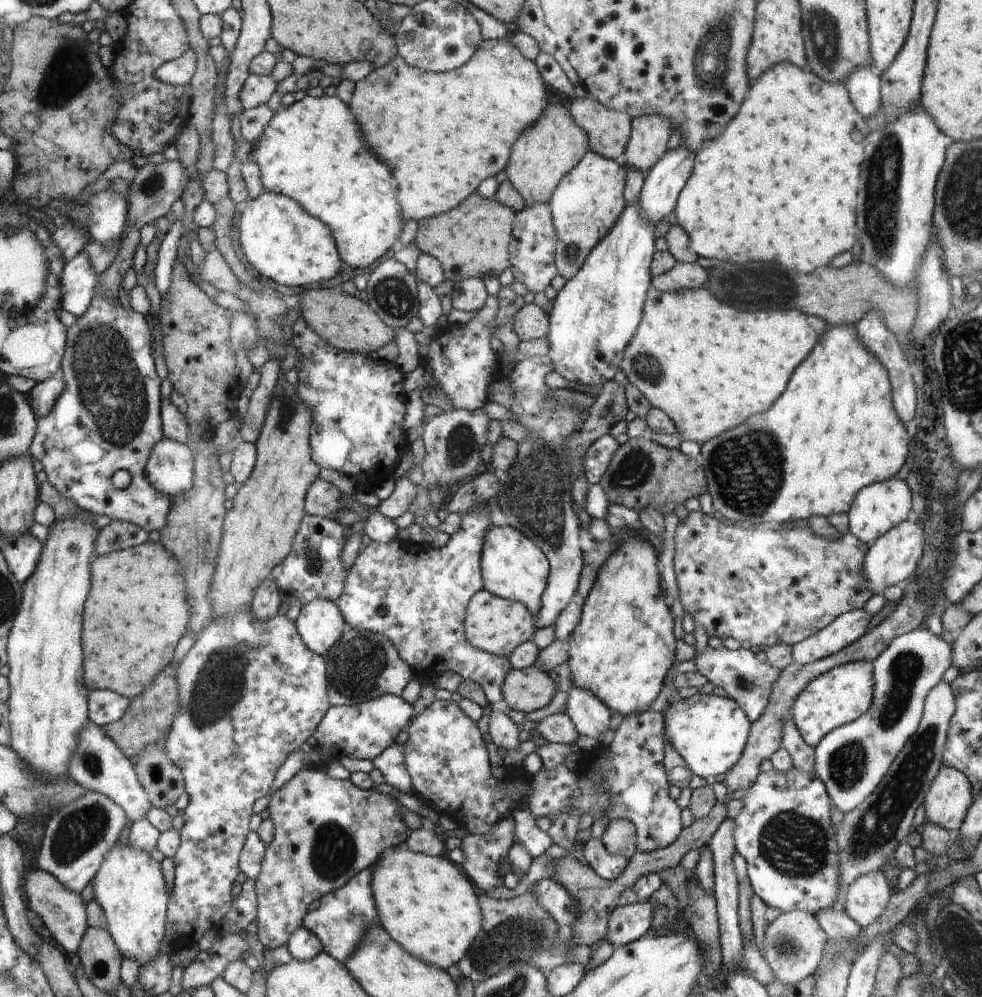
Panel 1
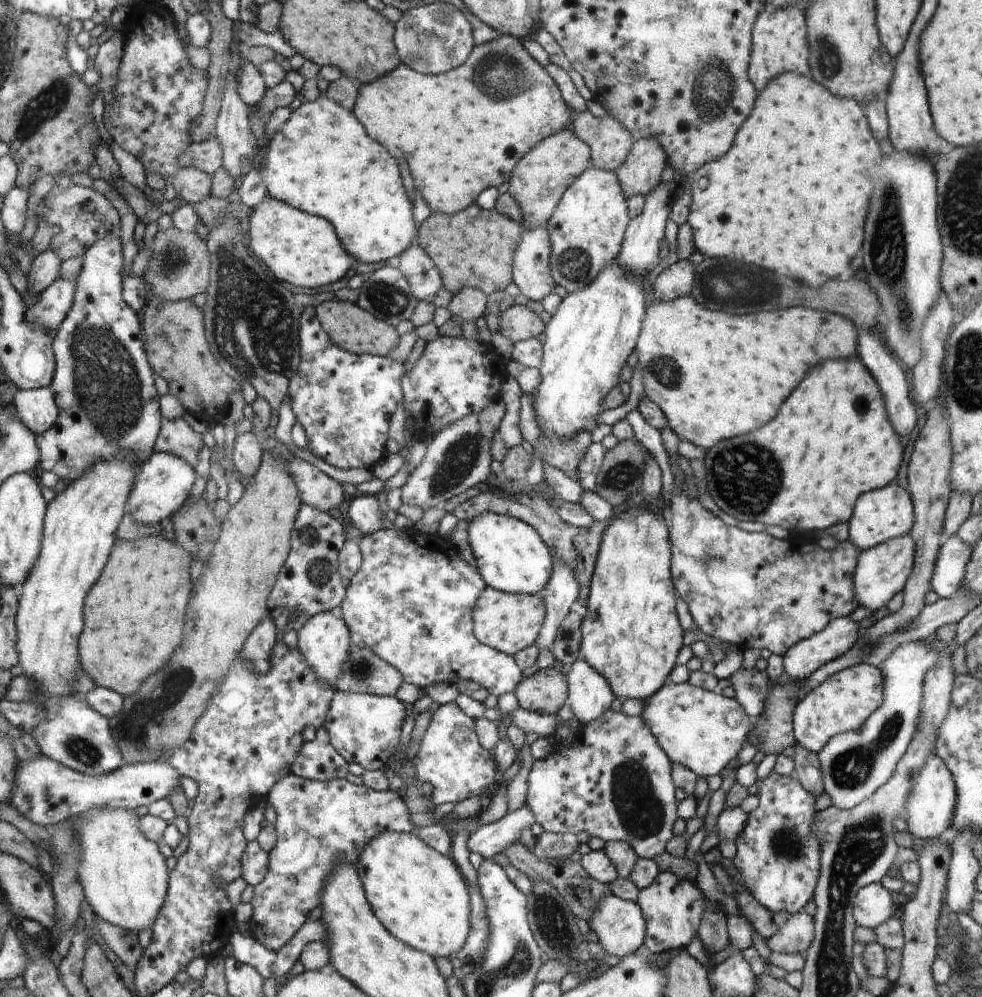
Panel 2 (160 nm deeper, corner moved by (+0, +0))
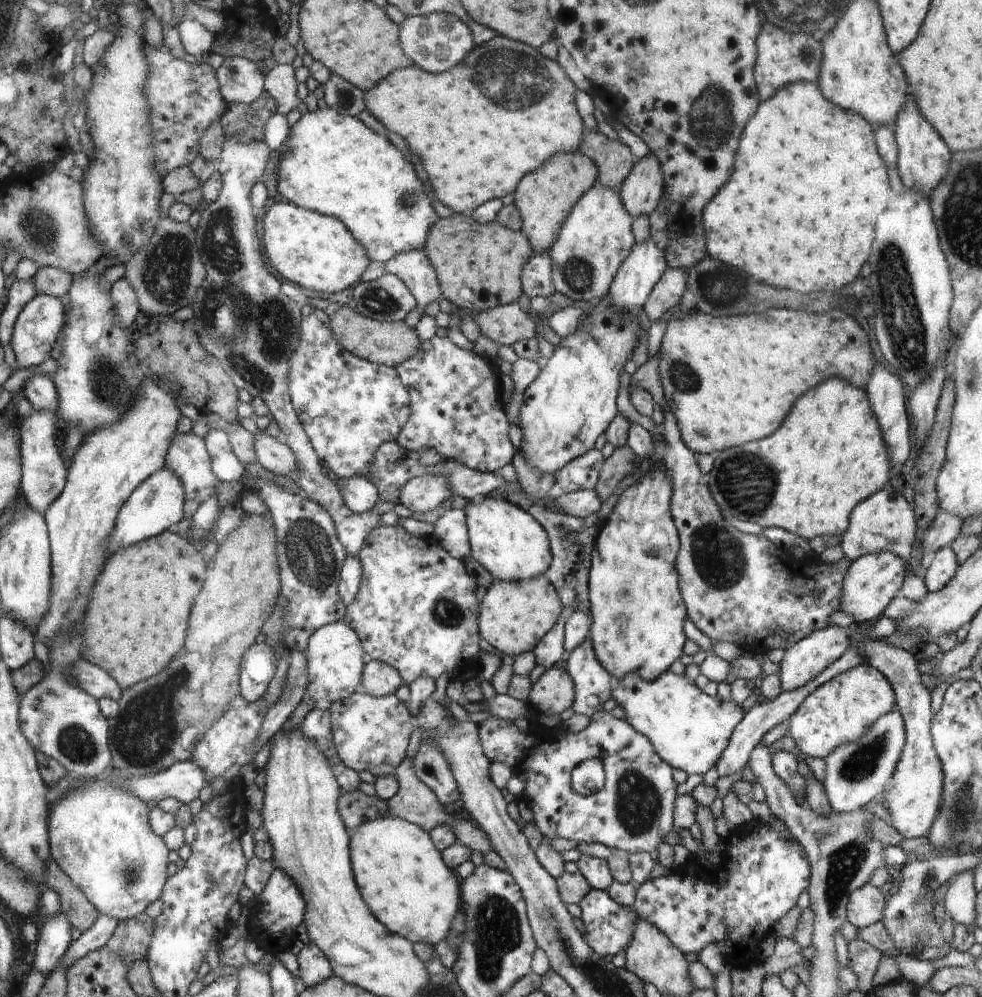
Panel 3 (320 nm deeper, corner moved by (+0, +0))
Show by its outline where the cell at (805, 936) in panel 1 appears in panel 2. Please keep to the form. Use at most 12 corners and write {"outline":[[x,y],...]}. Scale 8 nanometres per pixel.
{"outline":[[793,913],[775,935],[771,952],[802,953],[812,939],[813,916]]}

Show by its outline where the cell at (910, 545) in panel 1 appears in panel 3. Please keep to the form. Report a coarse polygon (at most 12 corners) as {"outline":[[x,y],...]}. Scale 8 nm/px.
{"outline":[[893,552],[852,561],[841,610],[878,618],[898,596],[908,565]]}

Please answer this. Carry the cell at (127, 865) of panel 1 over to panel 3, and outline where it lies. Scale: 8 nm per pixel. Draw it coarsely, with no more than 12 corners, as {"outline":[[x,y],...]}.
{"outline":[[106,774],[51,810],[53,858],[125,921],[163,894],[150,804]]}

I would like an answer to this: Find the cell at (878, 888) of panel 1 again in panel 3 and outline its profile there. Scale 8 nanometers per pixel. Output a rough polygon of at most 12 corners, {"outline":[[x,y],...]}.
{"outline":[[866,884],[850,897],[849,919],[856,928],[884,916],[889,898]]}

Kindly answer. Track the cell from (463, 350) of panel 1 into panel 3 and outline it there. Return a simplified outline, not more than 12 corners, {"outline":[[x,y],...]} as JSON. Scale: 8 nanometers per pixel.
{"outline":[[447,336],[395,369],[417,453],[496,472],[515,454],[487,360]]}

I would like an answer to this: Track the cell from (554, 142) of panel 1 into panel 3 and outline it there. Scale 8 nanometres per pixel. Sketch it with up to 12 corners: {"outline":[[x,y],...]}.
{"outline":[[578,150],[520,179],[513,205],[534,253],[549,252],[598,177]]}

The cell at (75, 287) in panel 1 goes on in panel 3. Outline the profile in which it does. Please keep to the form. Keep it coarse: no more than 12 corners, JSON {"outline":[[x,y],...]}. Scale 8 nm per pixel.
{"outline":[[38,295],[22,311],[12,346],[19,368],[54,358],[64,300]]}

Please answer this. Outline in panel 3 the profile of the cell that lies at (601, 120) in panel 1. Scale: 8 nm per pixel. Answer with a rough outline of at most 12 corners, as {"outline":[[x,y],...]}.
{"outline":[[586,131],[580,150],[597,184],[618,191],[633,170],[622,142]]}

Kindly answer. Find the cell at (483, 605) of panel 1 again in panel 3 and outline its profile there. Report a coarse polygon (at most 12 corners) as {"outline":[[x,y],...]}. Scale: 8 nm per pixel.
{"outline":[[544,574],[494,579],[480,636],[511,657],[533,652],[564,608]]}

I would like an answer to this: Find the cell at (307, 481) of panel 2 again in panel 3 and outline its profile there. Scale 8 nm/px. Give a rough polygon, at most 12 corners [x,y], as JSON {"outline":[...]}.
{"outline":[[261,431],[253,435],[256,461],[280,476],[299,465],[285,443]]}

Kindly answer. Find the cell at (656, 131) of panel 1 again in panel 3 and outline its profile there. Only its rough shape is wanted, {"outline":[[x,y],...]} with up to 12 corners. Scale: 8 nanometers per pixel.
{"outline":[[652,153],[635,163],[618,190],[633,219],[648,217],[664,183]]}

